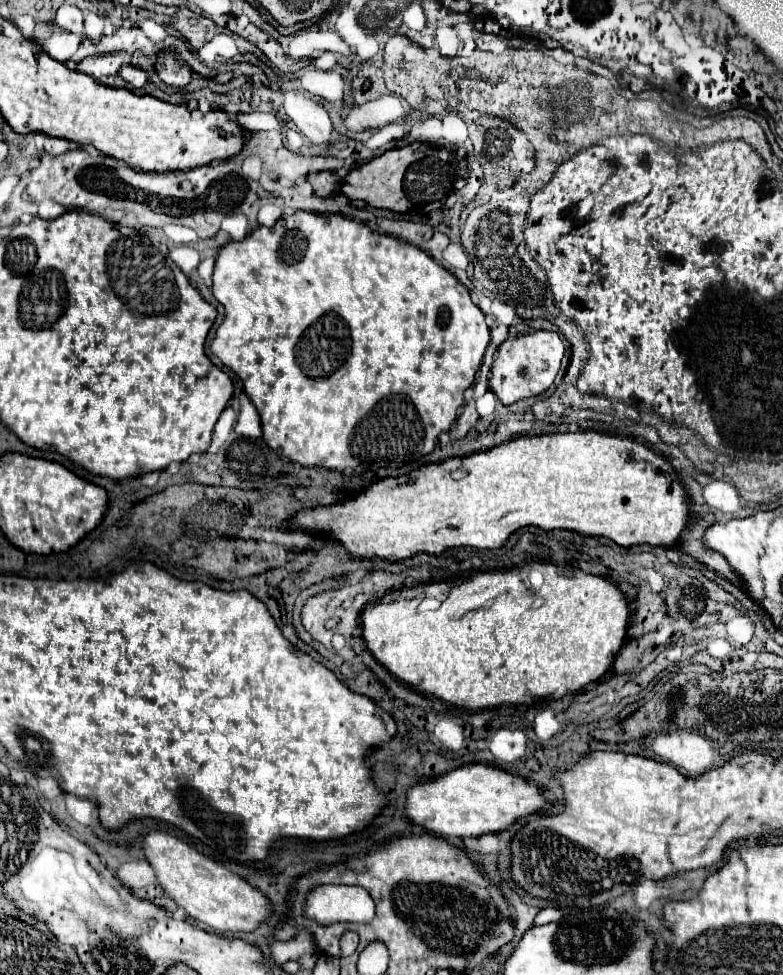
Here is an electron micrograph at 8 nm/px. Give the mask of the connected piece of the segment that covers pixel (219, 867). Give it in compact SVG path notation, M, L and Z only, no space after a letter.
M151 832L143 842L145 856L155 870L157 882L163 886L165 894L173 898L189 916L205 922L217 932L253 932L261 922L267 922L273 904L257 888L253 888L245 878L233 874L223 864L197 852L193 846L169 836L165 832Z

